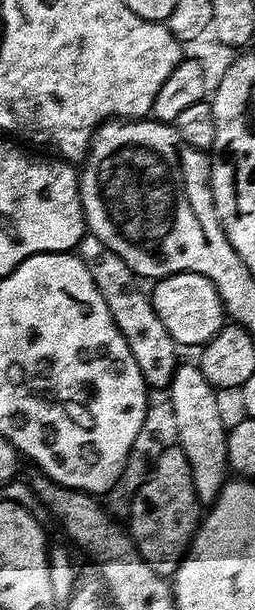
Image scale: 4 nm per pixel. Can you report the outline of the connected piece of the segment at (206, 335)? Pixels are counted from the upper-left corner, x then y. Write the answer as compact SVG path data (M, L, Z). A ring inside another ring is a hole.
M175 273L152 284L151 302L159 321L163 321L167 333L182 348L200 349L212 341L227 322L225 307L221 304L219 293L207 277L199 273Z

